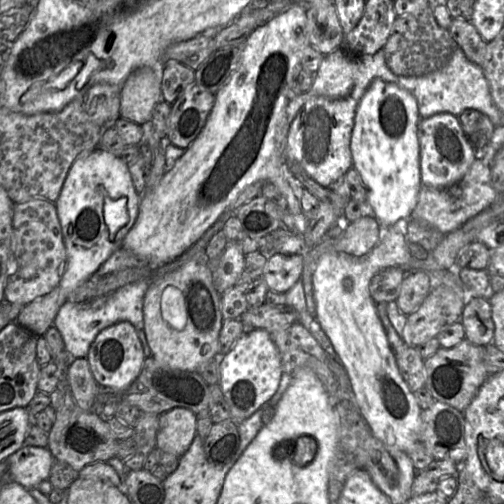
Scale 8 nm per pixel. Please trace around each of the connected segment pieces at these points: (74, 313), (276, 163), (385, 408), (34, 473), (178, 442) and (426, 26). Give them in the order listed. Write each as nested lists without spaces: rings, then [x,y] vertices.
[[[140,280],[128,284],[115,292],[91,302],[66,302],[59,310],[54,327],[60,332],[66,350],[75,358],[87,358],[89,348],[96,336],[105,328],[122,321],[130,322],[136,329],[141,341],[145,358],[153,357],[144,331],[144,297],[150,280]]]
[[[292,7],[251,33],[241,47],[238,67],[215,94],[215,104],[199,135],[173,168],[166,171],[159,184],[141,194],[138,216],[123,239],[121,249],[148,261],[149,264],[170,263],[191,248],[247,186],[258,181],[269,181],[278,188],[294,219],[294,231],[304,235],[309,220],[284,177],[282,164],[285,162],[286,137],[289,130],[286,118],[287,94],[292,81],[301,70],[300,61],[306,47],[304,44],[298,44],[298,33],[304,29],[306,22],[306,10]]]
[[[407,220],[389,226],[384,240],[367,254],[353,256],[340,251],[326,251],[320,256],[312,275],[316,303],[314,316],[331,341],[348,374],[351,391],[365,423],[377,439],[404,452],[420,441],[422,409],[417,403],[415,393],[410,390],[398,369],[395,353],[378,316],[376,303],[370,295],[369,284],[374,275],[389,267],[400,267],[406,272],[412,271],[412,262],[416,258],[410,255],[408,244],[415,242],[407,241],[406,224]]]
[[[24,445],[8,460],[10,481],[32,489],[49,478],[55,458],[48,448]]]
[[[173,408],[159,415],[156,448],[180,457],[189,449],[196,433],[196,414],[186,408]]]
[[[428,6],[417,14],[397,16],[383,51],[386,64],[395,75],[423,76],[442,69],[456,47],[449,30],[437,23],[433,7]]]

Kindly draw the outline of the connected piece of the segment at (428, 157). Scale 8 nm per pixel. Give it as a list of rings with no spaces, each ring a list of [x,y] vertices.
[[[438,113],[422,118],[418,125],[420,174],[422,186],[446,188],[458,182],[477,157],[477,151],[464,133],[458,117]]]

